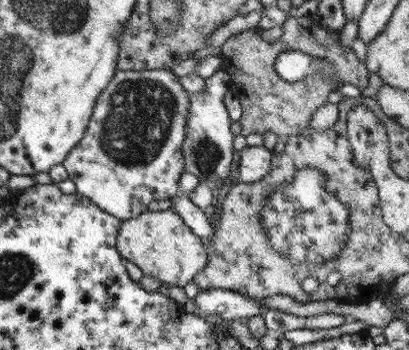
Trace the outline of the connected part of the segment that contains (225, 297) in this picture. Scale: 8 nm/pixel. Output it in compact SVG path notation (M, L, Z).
M222 288L201 290L195 298L200 308L197 316L202 315L201 318L204 315L220 315L222 319L230 321L261 316L266 311L264 299L256 300L240 292Z

